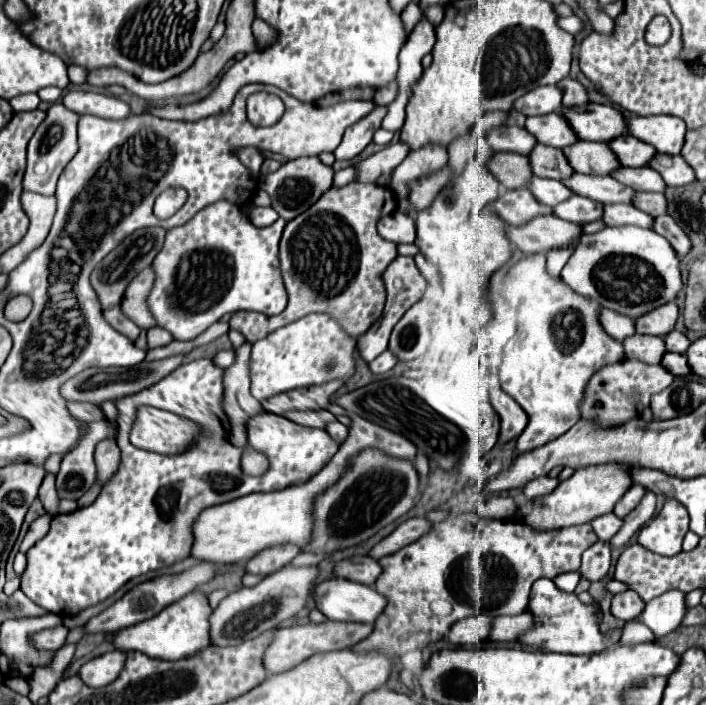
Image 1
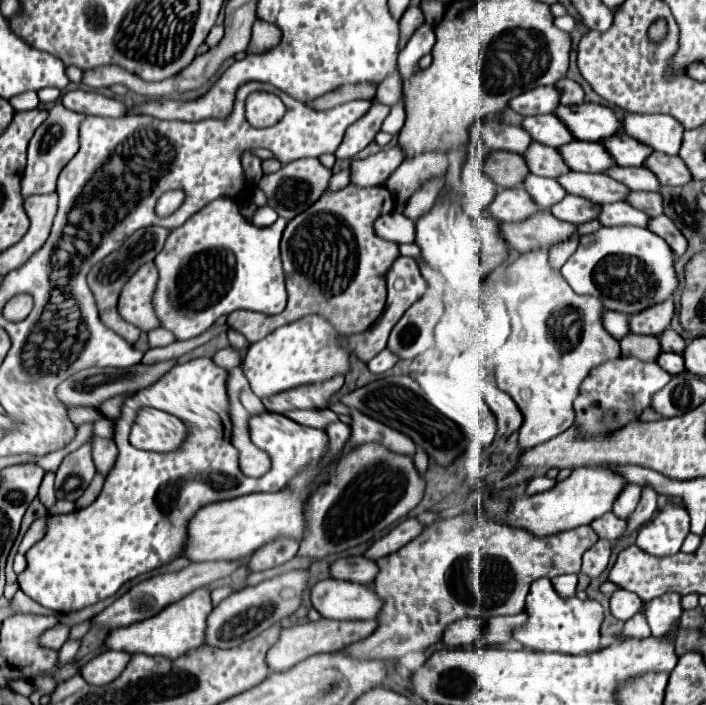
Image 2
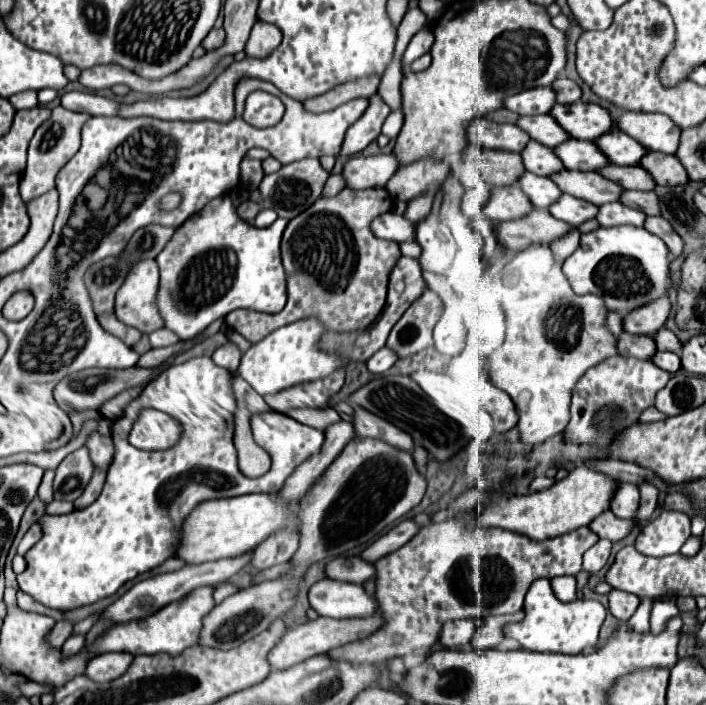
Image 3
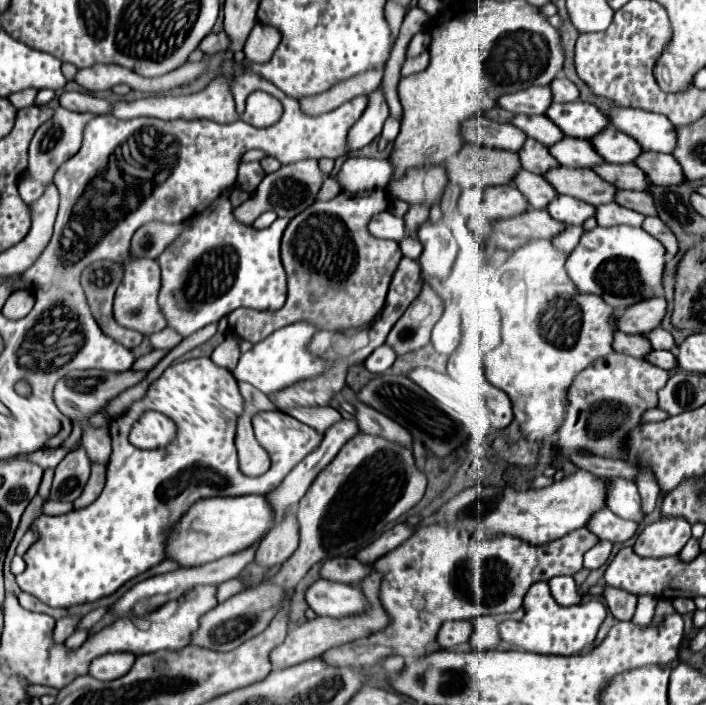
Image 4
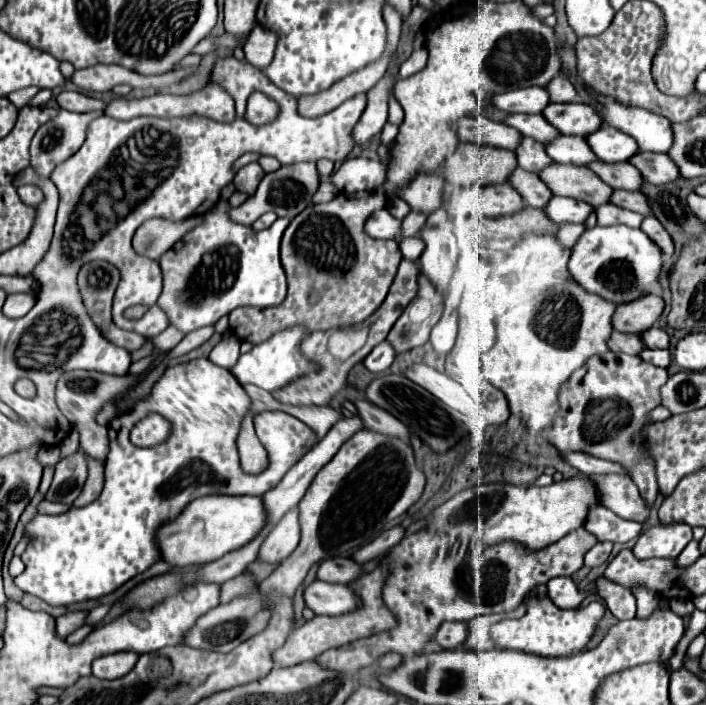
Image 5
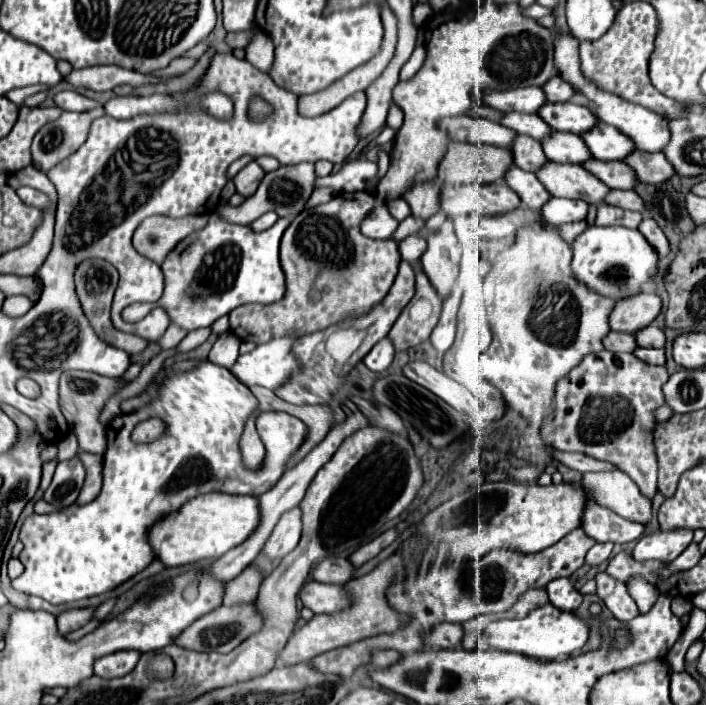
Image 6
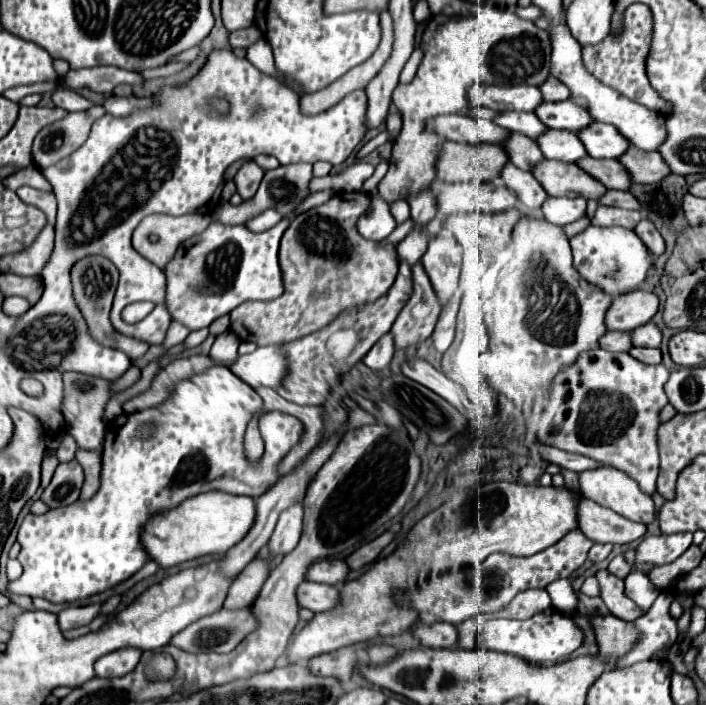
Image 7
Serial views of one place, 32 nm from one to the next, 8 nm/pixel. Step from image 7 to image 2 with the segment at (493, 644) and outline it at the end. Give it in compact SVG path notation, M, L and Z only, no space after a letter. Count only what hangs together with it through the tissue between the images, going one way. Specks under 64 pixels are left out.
M536 580L526 596L526 624L514 628L516 638L528 650L562 652L562 654L586 654L600 650L600 624L604 620L604 608L596 600L560 598L550 580Z

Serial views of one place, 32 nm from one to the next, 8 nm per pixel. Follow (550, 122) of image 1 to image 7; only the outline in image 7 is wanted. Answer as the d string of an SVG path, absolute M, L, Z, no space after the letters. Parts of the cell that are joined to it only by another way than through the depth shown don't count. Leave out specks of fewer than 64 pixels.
M500 112L494 118L494 124L500 124L510 132L520 132L528 138L536 138L540 136L540 132L546 130L544 124L540 124L540 120L532 112Z

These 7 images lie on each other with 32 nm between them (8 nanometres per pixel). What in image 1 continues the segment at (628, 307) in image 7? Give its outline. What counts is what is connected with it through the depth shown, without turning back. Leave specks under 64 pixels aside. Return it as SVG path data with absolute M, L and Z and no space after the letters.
M668 302L664 306L658 306L634 320L638 334L654 334L664 336L668 330L674 330L674 322L678 318L678 306L674 302Z

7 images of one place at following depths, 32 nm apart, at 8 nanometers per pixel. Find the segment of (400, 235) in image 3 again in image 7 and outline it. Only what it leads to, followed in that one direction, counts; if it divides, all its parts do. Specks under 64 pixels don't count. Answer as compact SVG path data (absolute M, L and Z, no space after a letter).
M382 162L362 186L362 192L370 198L370 210L358 218L356 228L362 238L372 242L384 240L396 228L396 220L390 214L390 206L378 196L378 188L376 188L378 180L386 174L386 170L388 170L388 164Z

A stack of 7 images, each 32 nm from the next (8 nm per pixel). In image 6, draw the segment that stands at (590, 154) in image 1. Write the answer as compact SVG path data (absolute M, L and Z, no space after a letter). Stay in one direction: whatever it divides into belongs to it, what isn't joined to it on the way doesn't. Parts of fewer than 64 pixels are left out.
M552 132L544 140L540 140L542 150L548 160L554 162L572 162L572 164L582 164L584 160L592 158L588 148L584 146L582 138L578 134L568 134L568 132Z

